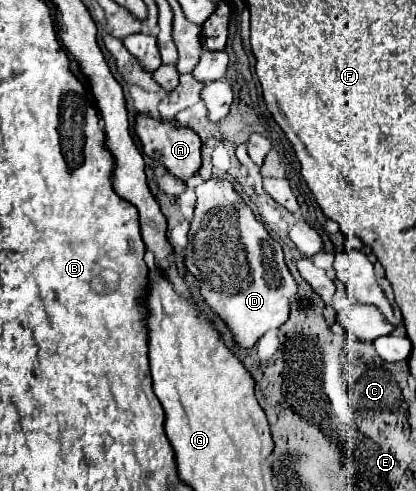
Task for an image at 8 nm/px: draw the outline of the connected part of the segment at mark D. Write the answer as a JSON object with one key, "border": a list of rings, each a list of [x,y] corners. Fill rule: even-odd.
{"border":[[[209,179],[201,183],[195,193],[197,207],[189,229],[185,267],[197,279],[201,279],[201,295],[205,303],[229,327],[237,347],[251,349],[267,331],[279,329],[289,319],[289,303],[297,293],[297,283],[283,261],[281,245],[265,231],[263,223],[257,221],[253,211],[245,205],[239,193],[235,193],[233,185],[227,179]]]}

